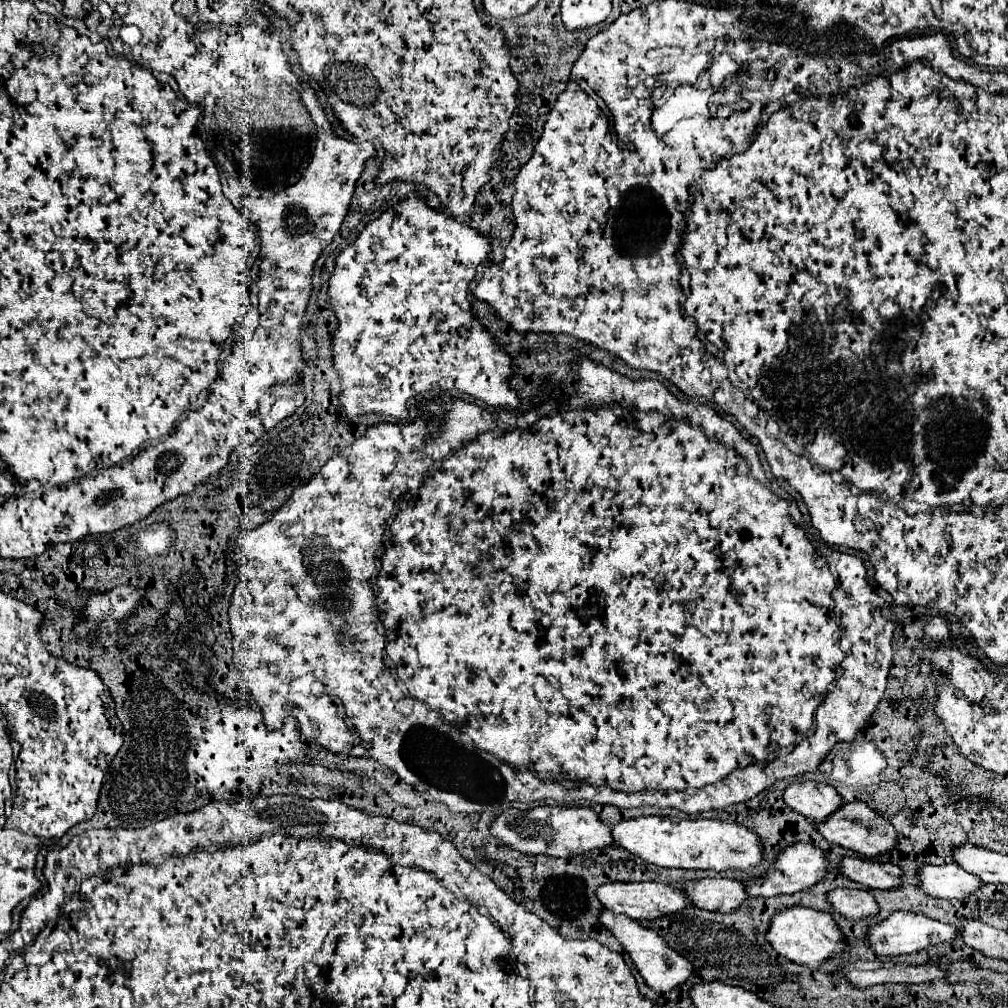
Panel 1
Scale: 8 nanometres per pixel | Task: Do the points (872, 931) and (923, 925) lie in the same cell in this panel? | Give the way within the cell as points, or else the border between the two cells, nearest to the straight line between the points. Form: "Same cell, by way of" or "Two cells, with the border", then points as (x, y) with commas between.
Same cell, by way of (897, 930)

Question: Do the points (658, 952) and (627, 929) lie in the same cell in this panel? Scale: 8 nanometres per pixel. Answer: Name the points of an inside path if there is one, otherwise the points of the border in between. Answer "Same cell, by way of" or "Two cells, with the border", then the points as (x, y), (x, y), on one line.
Same cell, by way of (641, 944)

